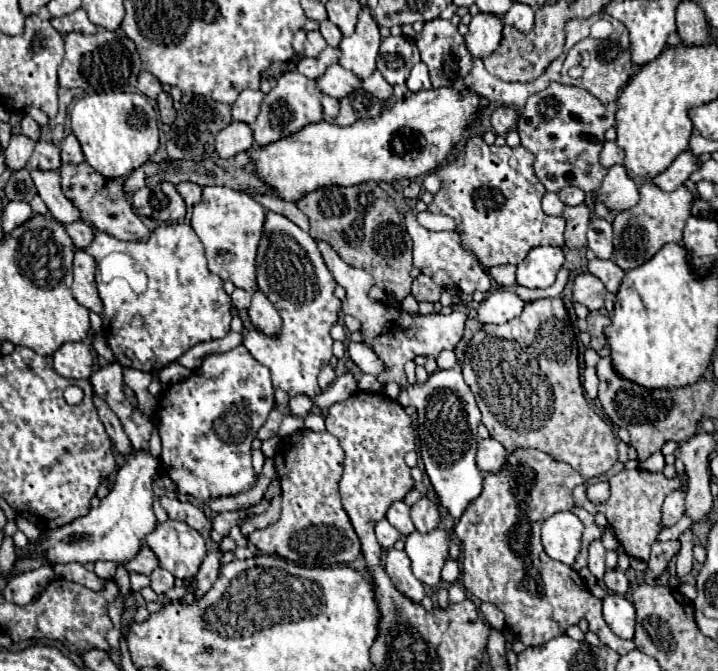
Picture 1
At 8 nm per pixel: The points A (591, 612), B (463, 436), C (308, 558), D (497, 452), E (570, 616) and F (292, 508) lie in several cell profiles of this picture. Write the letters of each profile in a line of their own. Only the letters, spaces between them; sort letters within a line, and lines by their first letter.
A E
B
C F
D

